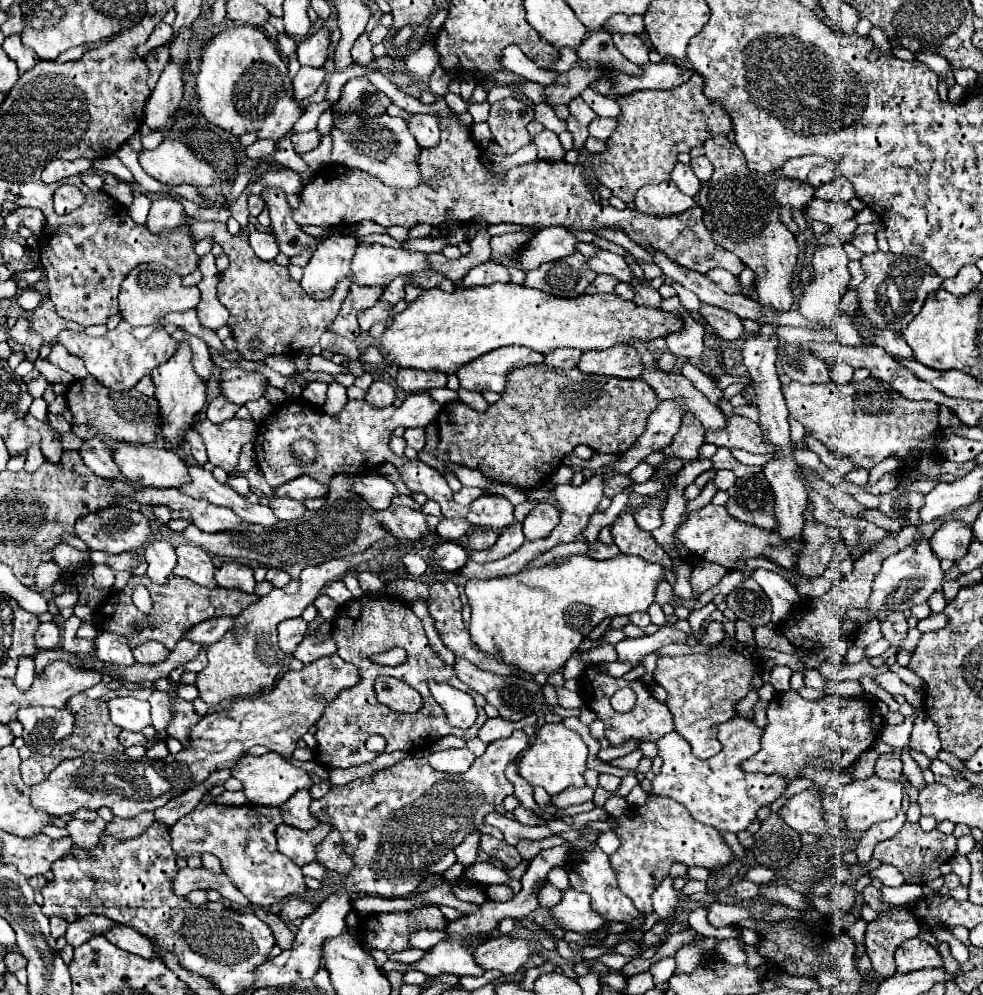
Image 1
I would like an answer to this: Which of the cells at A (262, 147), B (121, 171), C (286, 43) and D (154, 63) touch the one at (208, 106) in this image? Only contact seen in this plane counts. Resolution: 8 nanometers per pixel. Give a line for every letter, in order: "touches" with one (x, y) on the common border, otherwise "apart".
A: touches (267, 138)
B: apart
C: touches (279, 51)
D: apart

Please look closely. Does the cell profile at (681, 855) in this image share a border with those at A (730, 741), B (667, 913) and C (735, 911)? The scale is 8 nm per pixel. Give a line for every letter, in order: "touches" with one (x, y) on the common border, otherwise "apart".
A: touches (688, 812)
B: touches (654, 891)
C: apart

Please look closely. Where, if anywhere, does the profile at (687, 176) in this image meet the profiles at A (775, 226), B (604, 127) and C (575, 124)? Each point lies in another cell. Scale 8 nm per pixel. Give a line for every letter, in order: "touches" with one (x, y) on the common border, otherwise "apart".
A: touches (698, 190)
B: apart
C: apart

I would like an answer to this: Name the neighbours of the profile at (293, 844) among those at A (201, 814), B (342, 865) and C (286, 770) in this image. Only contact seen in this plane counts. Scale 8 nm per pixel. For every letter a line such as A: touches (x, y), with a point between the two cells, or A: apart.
A: touches (280, 851)
B: touches (319, 844)
C: apart

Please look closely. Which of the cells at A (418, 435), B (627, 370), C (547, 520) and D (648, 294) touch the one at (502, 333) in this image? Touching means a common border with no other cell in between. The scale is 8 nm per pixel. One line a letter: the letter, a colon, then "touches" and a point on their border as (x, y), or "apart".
A: apart
B: touches (608, 347)
C: apart
D: touches (645, 305)

